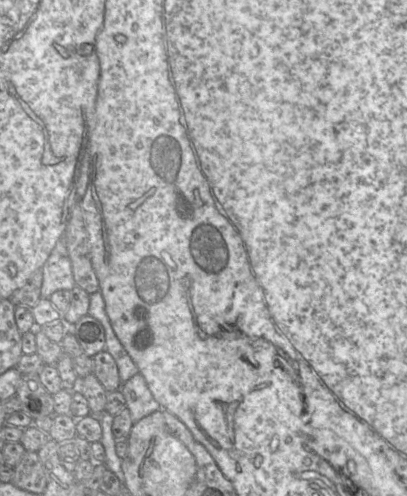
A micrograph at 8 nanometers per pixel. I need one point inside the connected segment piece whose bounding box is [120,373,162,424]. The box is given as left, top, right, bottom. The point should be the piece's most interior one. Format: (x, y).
(139, 400)

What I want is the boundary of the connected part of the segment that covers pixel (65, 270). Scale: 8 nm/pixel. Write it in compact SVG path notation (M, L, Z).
M63 239L56 242L41 270L41 298L49 298L58 290L72 290L76 286L71 260Z

